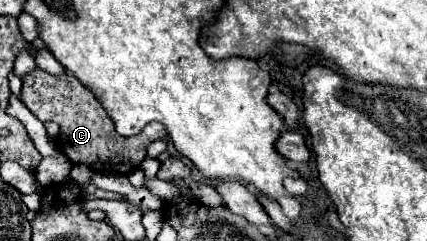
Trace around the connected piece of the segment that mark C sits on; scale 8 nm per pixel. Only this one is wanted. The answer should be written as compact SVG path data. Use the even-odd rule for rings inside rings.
M35 69L23 77L21 99L27 109L43 123L55 121L61 127L57 145L67 155L67 159L71 163L85 163L93 171L127 175L141 165L145 159L145 149L151 141L167 137L167 131L161 123L149 123L141 135L135 137L117 135L113 119L107 115L101 101L87 87L83 87L79 79L71 77L71 73L67 73L67 79L51 79L51 75L47 75L43 69Z

